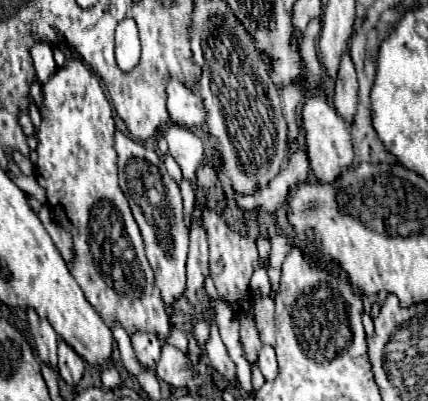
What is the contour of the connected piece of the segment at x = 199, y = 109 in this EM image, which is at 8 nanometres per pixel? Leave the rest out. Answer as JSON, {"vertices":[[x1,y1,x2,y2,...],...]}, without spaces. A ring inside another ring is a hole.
{"vertices":[[170,80,166,94,168,94,170,120,174,124,198,128,206,120,206,108,204,108,202,98,196,92,192,92,190,88,186,88,182,82]]}

